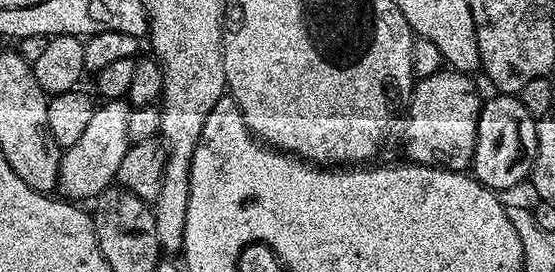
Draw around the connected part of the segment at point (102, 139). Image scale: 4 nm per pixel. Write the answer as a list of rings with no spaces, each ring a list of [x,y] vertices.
[[[112,99],[96,106],[81,141],[62,152],[57,191],[64,200],[94,201],[106,187],[116,182],[117,169],[121,169],[121,160],[132,144],[129,137],[130,113],[131,107],[122,99]]]

